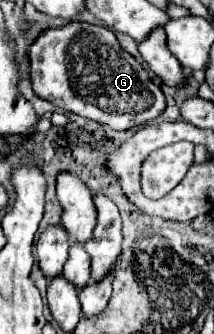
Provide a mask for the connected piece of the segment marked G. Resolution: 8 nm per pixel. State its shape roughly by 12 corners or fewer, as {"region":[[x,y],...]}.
{"region":[[70,21],[30,47],[38,97],[134,129],[160,85],[102,25]]}

